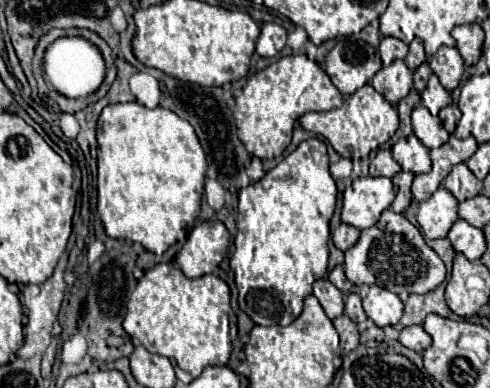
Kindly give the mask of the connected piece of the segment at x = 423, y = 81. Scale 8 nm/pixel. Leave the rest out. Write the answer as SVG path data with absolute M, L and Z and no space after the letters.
M423 62L417 70L415 70L415 90L417 92L423 92L423 88L427 86L427 80L431 76L431 68L429 68L429 62Z

